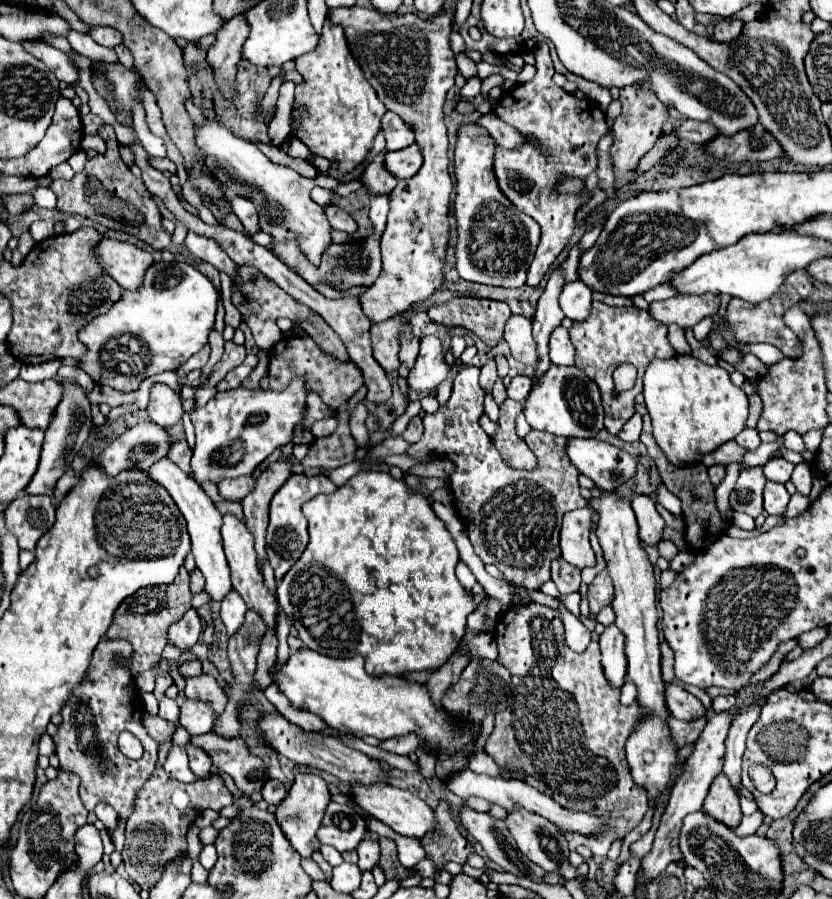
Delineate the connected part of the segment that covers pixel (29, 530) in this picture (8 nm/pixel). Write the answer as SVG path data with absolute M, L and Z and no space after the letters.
M23 495L7 505L5 521L7 529L15 533L19 549L35 551L39 537L55 523L55 503L51 497Z

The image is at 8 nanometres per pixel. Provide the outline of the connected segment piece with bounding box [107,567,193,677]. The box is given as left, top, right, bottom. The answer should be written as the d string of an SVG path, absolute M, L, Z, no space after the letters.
M181 567L181 573L169 585L153 585L139 589L133 597L125 599L115 617L111 627L107 629L107 639L127 639L133 645L131 657L131 675L135 677L141 671L153 669L161 661L161 651L167 645L167 629L183 617L185 611L191 609L191 591L189 591L189 573Z

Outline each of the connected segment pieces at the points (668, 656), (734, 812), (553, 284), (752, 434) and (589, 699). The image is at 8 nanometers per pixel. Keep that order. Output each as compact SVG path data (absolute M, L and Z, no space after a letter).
M661 641L661 673L663 673L663 681L665 683L673 683L675 681L675 675L673 675L673 651L671 647Z
M723 773L717 775L715 781L711 783L703 809L705 813L709 813L711 817L715 817L717 821L725 823L731 829L735 829L741 823L743 813L739 807L739 795L733 789L733 785L727 781L727 777L723 777Z
M555 269L547 281L547 287L537 303L537 313L535 313L535 321L533 321L533 337L537 343L537 367L533 373L533 379L537 381L539 375L543 375L549 367L549 337L553 333L555 327L561 325L563 321L563 311L559 309L559 293L563 289L563 277L559 273L559 269Z
M745 427L745 429L735 437L735 441L737 441L739 445L743 445L745 449L749 449L749 451L755 451L755 449L759 447L759 443L761 443L757 429L751 429L751 427Z
M513 605L495 625L495 641L499 647L499 661L511 671L511 705L497 713L495 729L487 739L485 751L505 769L517 769L525 773L525 783L533 785L541 793L553 797L559 805L571 811L585 811L591 815L609 813L611 835L581 837L567 835L569 849L587 845L593 855L607 855L613 839L625 837L637 827L647 811L647 795L633 783L627 757L623 753L627 735L639 721L639 705L635 701L625 707L621 705L621 689L611 689L607 677L603 677L599 643L591 643L585 653L575 653L565 643L561 615L545 605Z

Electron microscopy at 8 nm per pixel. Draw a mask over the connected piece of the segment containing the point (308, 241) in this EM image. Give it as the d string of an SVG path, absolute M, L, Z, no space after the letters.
M203 121L195 131L197 147L209 159L207 167L221 181L223 189L231 195L251 197L259 209L261 231L269 233L275 241L299 241L301 253L313 263L319 265L327 245L331 245L331 225L321 205L317 205L309 191L315 187L315 179L305 179L297 171L271 163L257 145L235 137L225 125L217 121Z

